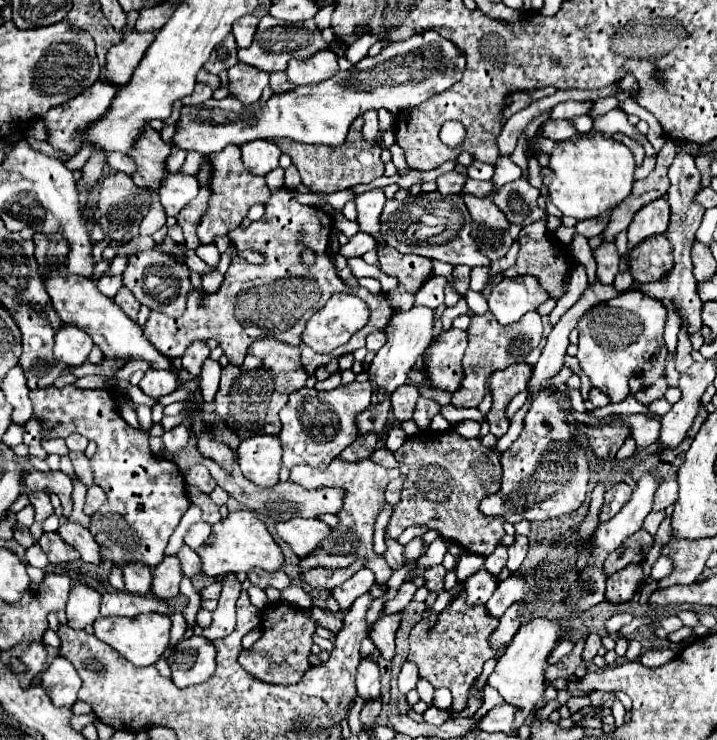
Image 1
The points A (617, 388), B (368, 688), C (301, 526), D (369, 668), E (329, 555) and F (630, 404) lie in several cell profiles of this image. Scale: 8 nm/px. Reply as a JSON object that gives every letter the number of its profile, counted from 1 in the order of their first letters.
{"A":1,"B":2,"C":3,"D":2,"E":4,"F":5}

